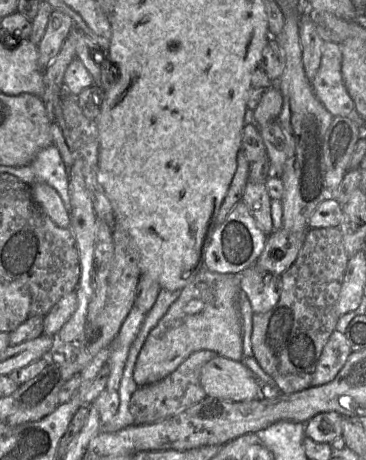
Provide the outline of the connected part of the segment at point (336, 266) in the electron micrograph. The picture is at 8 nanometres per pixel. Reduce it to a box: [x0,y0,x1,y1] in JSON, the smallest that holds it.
[251,227,348,376]

